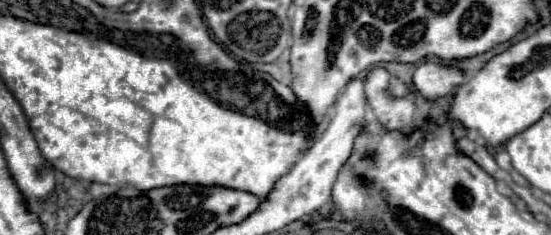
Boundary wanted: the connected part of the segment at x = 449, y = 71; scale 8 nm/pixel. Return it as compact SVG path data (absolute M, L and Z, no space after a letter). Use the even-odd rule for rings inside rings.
M422 63L414 71L414 85L426 99L446 97L464 81L466 77L462 71L454 67L444 67L440 63Z

